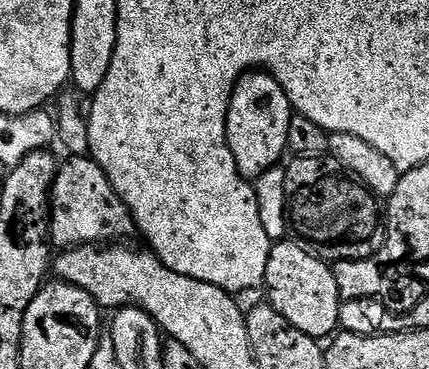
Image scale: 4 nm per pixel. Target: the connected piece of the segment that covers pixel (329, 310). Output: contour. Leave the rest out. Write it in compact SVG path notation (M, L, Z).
M276 242L269 253L269 265L263 278L266 302L284 315L289 325L301 329L301 333L320 341L326 340L334 336L339 327L341 300L334 270L318 254L311 252L310 255L306 246L291 242Z

